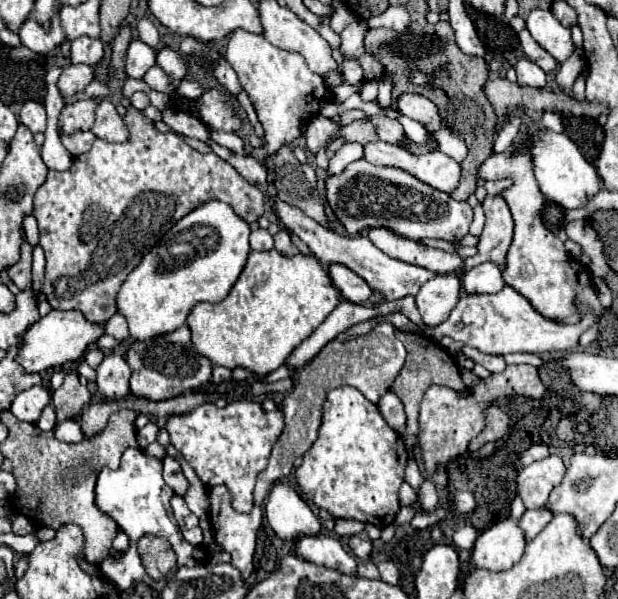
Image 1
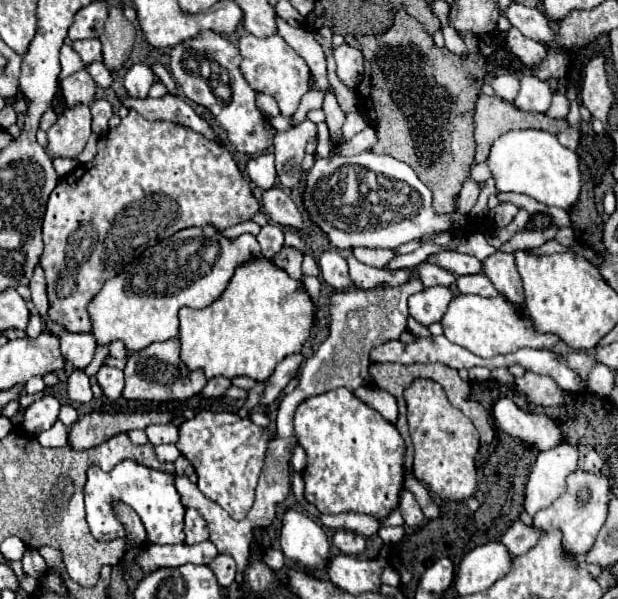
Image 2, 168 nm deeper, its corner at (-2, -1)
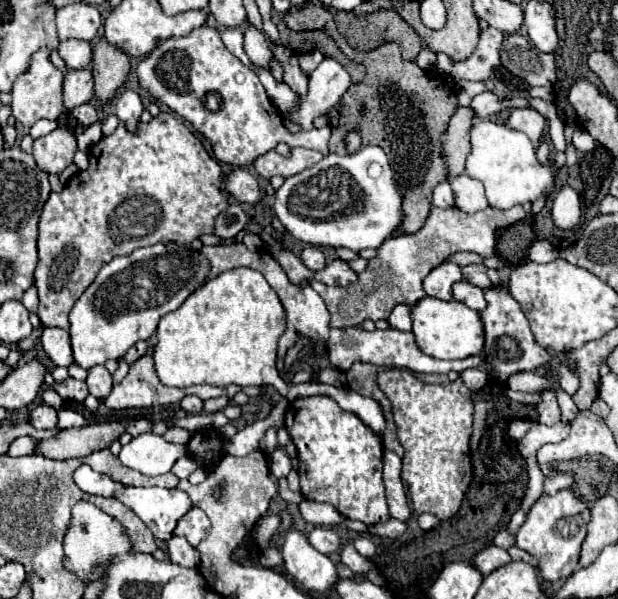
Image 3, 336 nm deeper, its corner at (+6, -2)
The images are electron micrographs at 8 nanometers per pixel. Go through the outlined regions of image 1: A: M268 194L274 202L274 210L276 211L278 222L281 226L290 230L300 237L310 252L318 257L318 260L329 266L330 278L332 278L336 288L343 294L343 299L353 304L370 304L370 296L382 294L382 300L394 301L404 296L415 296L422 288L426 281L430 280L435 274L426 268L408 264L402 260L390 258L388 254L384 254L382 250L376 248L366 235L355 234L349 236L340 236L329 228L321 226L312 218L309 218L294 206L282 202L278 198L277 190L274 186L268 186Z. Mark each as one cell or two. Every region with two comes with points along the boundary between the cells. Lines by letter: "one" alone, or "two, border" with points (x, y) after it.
A: two, border (328, 265), (341, 263), (349, 267), (367, 284), (374, 295)

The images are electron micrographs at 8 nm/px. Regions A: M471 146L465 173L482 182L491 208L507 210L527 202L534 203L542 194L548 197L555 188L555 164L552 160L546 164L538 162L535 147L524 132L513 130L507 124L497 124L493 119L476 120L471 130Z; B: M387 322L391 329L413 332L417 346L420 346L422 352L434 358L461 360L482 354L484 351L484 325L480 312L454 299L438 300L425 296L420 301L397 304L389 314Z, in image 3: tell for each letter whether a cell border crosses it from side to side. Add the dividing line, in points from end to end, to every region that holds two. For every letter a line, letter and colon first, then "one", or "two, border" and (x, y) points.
A: one
B: two, border (414, 302), (411, 309), (411, 331)

